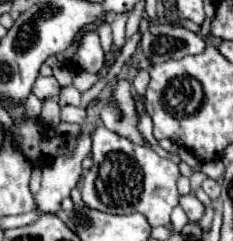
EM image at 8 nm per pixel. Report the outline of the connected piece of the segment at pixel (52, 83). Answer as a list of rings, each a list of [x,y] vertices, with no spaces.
[[[38,77],[36,83],[34,83],[34,87],[32,87],[32,93],[34,93],[40,101],[44,101],[44,99],[54,97],[54,95],[60,93],[60,83],[58,83],[54,77]]]

